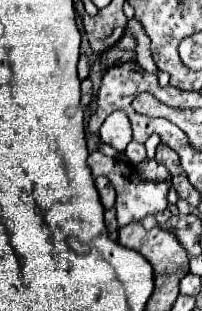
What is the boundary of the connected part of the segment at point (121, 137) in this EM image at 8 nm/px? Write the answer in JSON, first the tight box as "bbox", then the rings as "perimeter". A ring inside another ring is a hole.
{"bbox":[99,111,131,151],"perimeter":[[[113,111],[105,123],[101,125],[99,137],[103,139],[103,143],[115,147],[117,151],[125,151],[127,143],[131,141],[131,123],[129,117],[121,111]]]}

